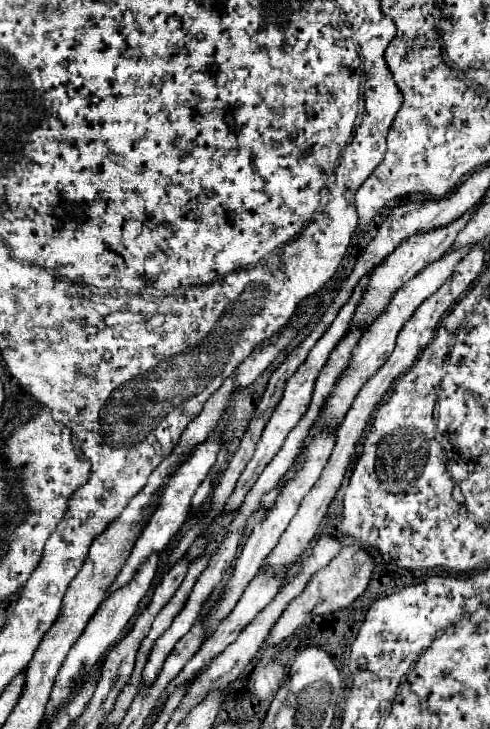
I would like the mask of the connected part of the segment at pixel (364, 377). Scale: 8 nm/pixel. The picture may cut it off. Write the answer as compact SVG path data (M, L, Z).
M461 248L461 250L449 250L443 258L439 258L437 262L429 264L423 272L419 272L413 280L409 280L399 292L395 292L395 296L391 298L389 308L383 312L383 316L379 320L375 320L359 338L357 346L353 348L351 360L347 370L343 370L343 374L339 376L339 380L335 382L335 388L331 390L331 396L327 396L327 406L323 406L323 416L319 416L319 424L315 424L315 428L311 430L311 436L315 436L315 432L319 432L317 428L323 428L323 424L335 424L335 420L339 420L339 424L343 424L347 410L351 408L355 396L359 394L359 390L363 388L363 384L383 366L383 362L387 362L387 358L391 356L393 348L395 348L395 340L399 330L403 328L403 324L411 318L411 314L417 310L417 306L427 300L431 294L435 294L439 290L439 286L451 276L453 266L469 252L469 248Z

